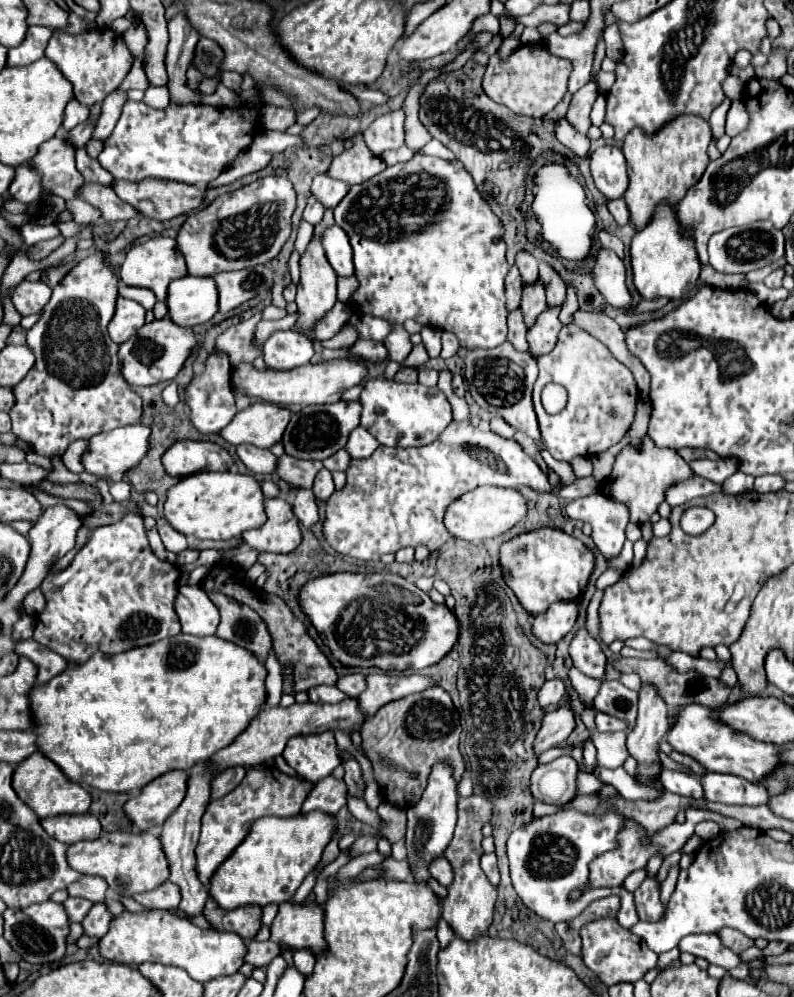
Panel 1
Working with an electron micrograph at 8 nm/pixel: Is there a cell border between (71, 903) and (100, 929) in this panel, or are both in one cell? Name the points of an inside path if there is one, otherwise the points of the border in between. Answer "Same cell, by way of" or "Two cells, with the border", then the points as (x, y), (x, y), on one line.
Two cells, with the border (81, 923), (81, 921), (84, 918), (86, 918), (87, 913), (90, 912), (90, 910), (93, 908), (93, 903)

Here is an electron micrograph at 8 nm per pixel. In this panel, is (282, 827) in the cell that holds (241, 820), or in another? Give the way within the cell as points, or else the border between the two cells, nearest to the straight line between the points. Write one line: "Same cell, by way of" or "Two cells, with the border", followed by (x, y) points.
Two cells, with the border (218, 870), (220, 864), (225, 862), (232, 855), (232, 852), (246, 839), (252, 824), (256, 820), (266, 816), (286, 817), (301, 813)

